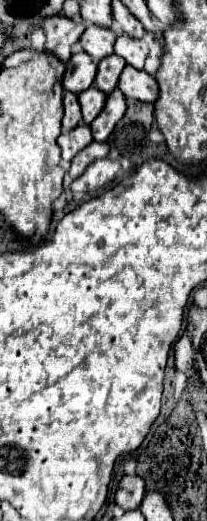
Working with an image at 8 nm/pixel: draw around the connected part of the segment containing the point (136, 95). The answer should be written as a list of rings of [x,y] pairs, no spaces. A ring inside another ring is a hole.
[[[126,65],[120,83],[120,91],[124,93],[126,99],[136,99],[136,101],[154,101],[158,97],[158,83],[152,75],[148,75],[144,69],[136,69]]]

